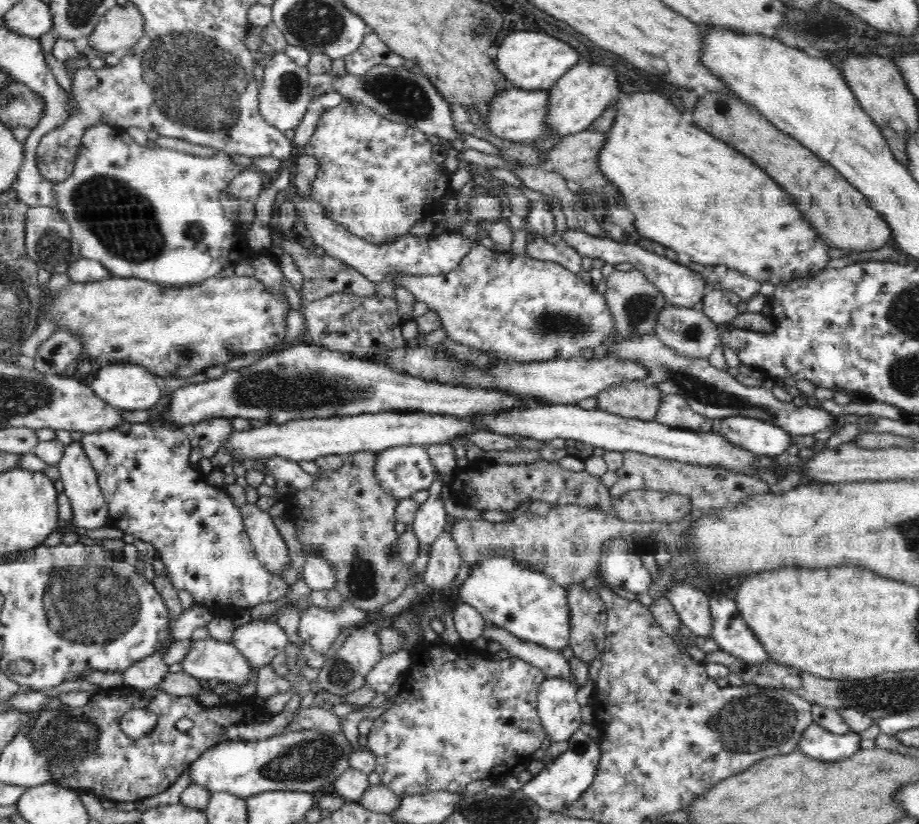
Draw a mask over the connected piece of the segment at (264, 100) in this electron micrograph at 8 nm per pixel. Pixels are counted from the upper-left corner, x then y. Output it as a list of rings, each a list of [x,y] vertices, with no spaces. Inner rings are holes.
[[[275,51],[263,67],[262,82],[258,88],[258,112],[266,123],[282,132],[295,130],[306,114],[306,107],[313,100],[313,87],[309,86],[308,69],[298,66],[285,51]]]

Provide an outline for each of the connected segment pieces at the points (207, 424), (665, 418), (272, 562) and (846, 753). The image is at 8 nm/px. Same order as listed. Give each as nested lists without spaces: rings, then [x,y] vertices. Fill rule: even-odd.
[[[212,418],[192,425],[192,448],[200,448],[202,457],[212,458],[224,441],[234,432],[228,419]]]
[[[664,394],[655,422],[678,429],[699,430],[704,433],[713,428],[713,420],[691,410],[684,397]]]
[[[246,502],[240,508],[255,557],[268,571],[282,577],[282,570],[290,563],[290,557],[288,557],[288,545],[276,529],[272,517],[268,512],[260,510],[257,504]]]
[[[812,723],[802,732],[798,750],[818,761],[839,762],[842,758],[854,757],[861,750],[860,739],[859,732],[854,730],[839,735]]]

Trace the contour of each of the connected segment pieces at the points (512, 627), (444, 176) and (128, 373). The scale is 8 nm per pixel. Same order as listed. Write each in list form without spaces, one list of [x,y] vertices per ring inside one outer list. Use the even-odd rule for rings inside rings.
[[[506,556],[478,561],[471,566],[471,573],[460,586],[458,594],[458,598],[478,610],[487,623],[506,629],[522,640],[534,642],[550,650],[562,651],[570,646],[570,609],[565,587],[522,562],[515,562]]]
[[[344,98],[338,106],[322,114],[314,135],[302,148],[304,155],[322,160],[322,168],[310,190],[312,199],[324,208],[327,218],[372,244],[397,240],[408,233],[416,220],[427,217],[430,204],[439,203],[449,194],[453,174],[444,164],[432,160],[432,147],[422,130],[392,122],[355,100]]]
[[[103,364],[89,383],[103,401],[124,411],[148,411],[162,394],[156,375],[140,365]]]

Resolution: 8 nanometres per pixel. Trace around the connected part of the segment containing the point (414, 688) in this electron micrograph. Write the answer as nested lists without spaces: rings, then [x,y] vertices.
[[[422,642],[422,646],[410,650],[411,668],[406,670],[402,681],[396,688],[396,699],[383,714],[373,720],[371,731],[367,734],[367,748],[376,755],[375,771],[381,776],[382,785],[388,787],[398,796],[415,795],[422,793],[433,793],[434,791],[448,791],[463,793],[466,786],[472,780],[480,780],[489,778],[492,781],[504,779],[506,776],[519,770],[520,762],[524,762],[524,758],[532,755],[534,750],[541,748],[545,739],[544,726],[542,726],[541,718],[537,713],[537,696],[539,687],[545,682],[546,677],[542,671],[529,662],[520,658],[509,656],[506,660],[490,660],[487,651],[477,649],[472,646],[470,650],[470,668],[464,666],[466,656],[462,656],[462,648],[460,644],[455,646],[452,652],[447,653],[440,643]]]

